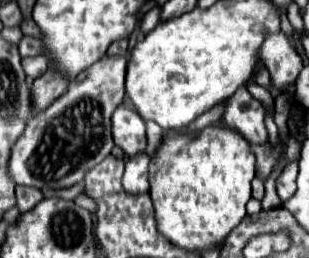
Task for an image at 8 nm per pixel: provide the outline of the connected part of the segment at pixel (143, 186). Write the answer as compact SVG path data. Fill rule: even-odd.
M146 153L126 163L126 171L122 179L126 193L134 193L134 195L148 193L148 163L150 163L150 157Z

